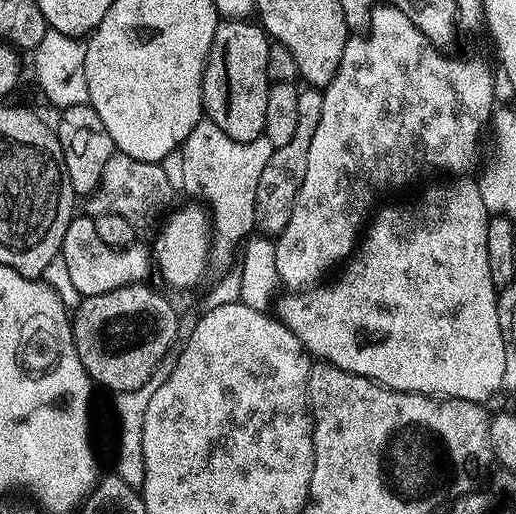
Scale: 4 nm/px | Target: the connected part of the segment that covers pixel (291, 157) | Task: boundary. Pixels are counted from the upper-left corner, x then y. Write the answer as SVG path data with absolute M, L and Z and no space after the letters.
M318 88L299 89L299 118L292 140L283 146L275 146L264 172L260 172L260 181L256 183L256 226L263 235L277 236L288 224L300 184L304 184L304 172L308 169L308 147L312 145L312 136L316 136L316 127L320 124L320 112L324 112L323 91Z

